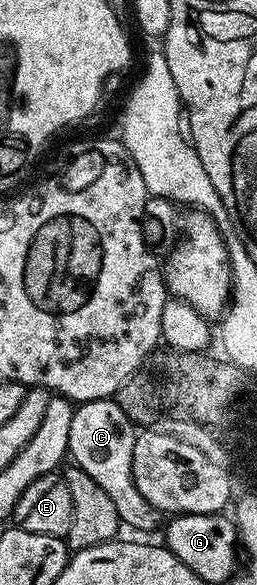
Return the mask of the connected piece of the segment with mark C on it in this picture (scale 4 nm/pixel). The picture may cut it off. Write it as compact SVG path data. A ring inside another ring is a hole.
M116 399L92 400L86 404L77 404L73 409L73 417L71 418L69 456L76 467L91 474L91 478L95 478L95 482L99 486L103 486L107 498L111 498L111 502L115 502L118 521L124 527L126 524L127 527L134 528L137 532L153 532L157 527L157 531L162 527L163 513L155 506L151 506L151 502L147 502L147 498L143 498L143 494L139 494L139 486L135 486L133 459L135 458L135 442L138 435L138 429L133 421L127 418L127 414L119 407Z

